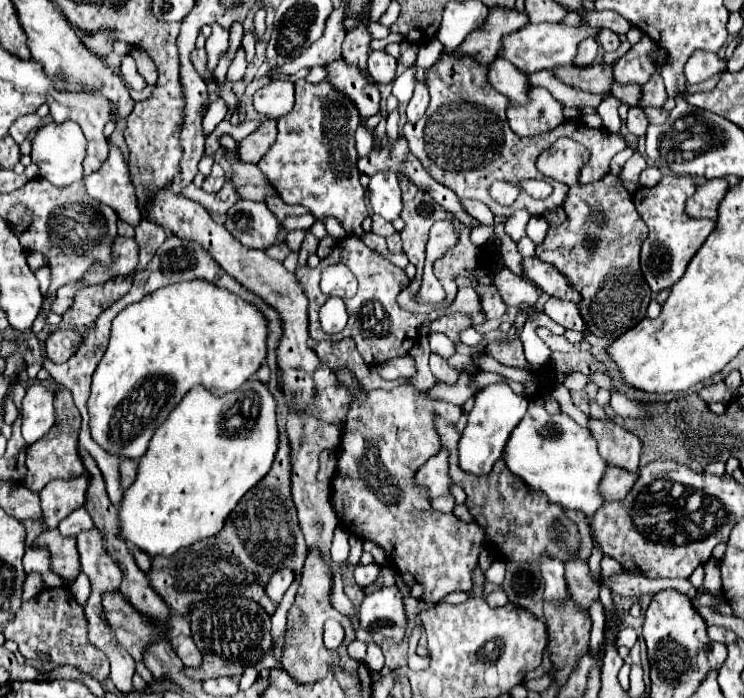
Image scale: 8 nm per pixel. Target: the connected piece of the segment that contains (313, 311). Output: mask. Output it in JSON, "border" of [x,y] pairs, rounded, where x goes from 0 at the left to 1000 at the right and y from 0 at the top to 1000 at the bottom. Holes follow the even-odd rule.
{"border":[[[465,338],[460,344],[452,347],[446,364],[441,370],[435,370],[422,387],[419,384],[401,384],[398,390],[406,401],[406,407],[411,410],[411,421],[414,421],[414,453],[417,453],[417,484],[422,490],[430,490],[430,487],[460,487],[465,481],[473,481],[478,496],[481,496],[481,504],[487,507],[489,519],[503,524],[503,521],[513,521],[516,516],[522,513],[538,513],[538,510],[546,510],[556,490],[562,487],[562,467],[567,467],[567,456],[559,456],[556,450],[540,444],[535,436],[532,436],[532,424],[538,421],[538,415],[543,413],[543,404],[548,404],[548,395],[543,393],[543,387],[538,387],[535,381],[530,381],[522,370],[516,370],[513,364],[508,364],[505,358],[495,355],[484,341],[478,338]],[[444,378],[465,378],[473,393],[481,398],[481,418],[478,418],[478,427],[473,427],[473,433],[468,430],[465,433],[465,444],[468,444],[468,464],[462,470],[462,476],[457,479],[438,479],[433,470],[430,470],[429,461],[429,444],[433,436],[438,431],[438,424],[430,418],[430,390],[435,381],[444,381]]]}

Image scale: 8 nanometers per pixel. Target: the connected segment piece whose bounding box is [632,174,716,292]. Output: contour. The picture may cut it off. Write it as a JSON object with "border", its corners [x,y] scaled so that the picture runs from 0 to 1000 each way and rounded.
{"border":[[[892,249],[882,266],[876,269],[860,266],[849,281],[852,284],[849,289],[860,312],[871,324],[871,341],[863,347],[863,358],[860,358],[860,384],[876,418],[903,413],[922,390],[927,372],[949,347],[952,335],[962,327],[962,315],[954,312],[935,315],[922,307],[919,292],[930,278],[933,278],[933,255]]]}

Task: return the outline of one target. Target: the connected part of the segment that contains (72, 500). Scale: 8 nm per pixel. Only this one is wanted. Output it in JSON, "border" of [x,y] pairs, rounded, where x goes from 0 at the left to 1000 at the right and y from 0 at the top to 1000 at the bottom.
{"border":[[[110,679],[94,688],[70,688],[54,705],[54,725],[59,731],[59,748],[65,756],[75,756],[83,742],[97,731],[113,725],[121,682]]]}

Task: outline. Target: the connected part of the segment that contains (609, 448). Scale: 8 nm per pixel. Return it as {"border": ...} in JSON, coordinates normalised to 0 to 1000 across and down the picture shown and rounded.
{"border":[[[790,599],[790,616],[804,633],[804,645],[817,665],[841,670],[847,676],[858,673],[858,659],[863,650],[863,630],[849,619],[825,605],[809,605]]]}

